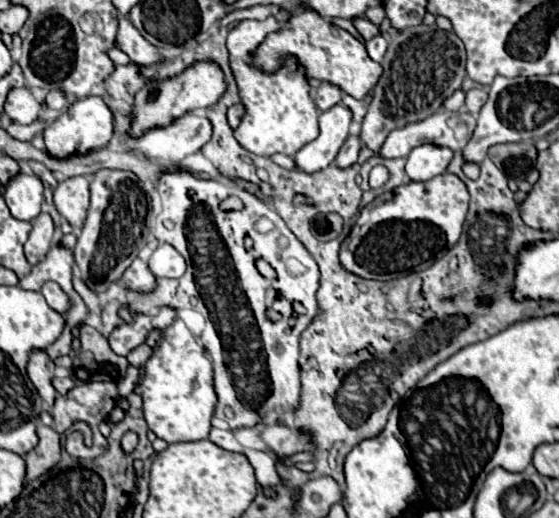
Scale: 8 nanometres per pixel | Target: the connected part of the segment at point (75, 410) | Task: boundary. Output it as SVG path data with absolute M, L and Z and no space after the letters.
M87 382L75 386L65 396L57 396L51 410L55 418L55 430L67 432L75 422L87 422L93 430L93 450L107 450L107 440L99 432L99 424L107 420L109 412L117 406L117 384L115 382Z

